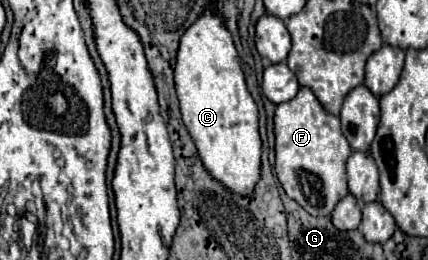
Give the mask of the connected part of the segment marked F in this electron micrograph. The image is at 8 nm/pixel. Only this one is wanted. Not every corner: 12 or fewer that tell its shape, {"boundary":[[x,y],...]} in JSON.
{"boundary":[[311,90],[275,110],[275,172],[311,216],[347,196],[353,150]]}

